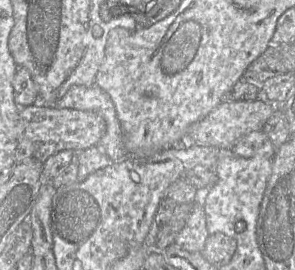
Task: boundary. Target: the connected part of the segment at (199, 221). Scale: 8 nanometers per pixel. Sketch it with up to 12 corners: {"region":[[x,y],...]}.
{"region":[[201,202],[192,204],[176,236],[180,249],[200,253],[208,236]]}

